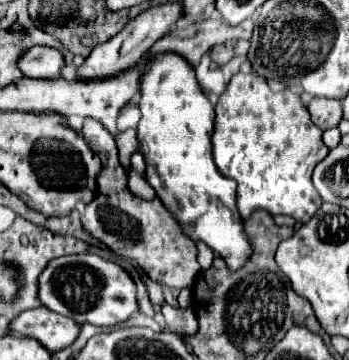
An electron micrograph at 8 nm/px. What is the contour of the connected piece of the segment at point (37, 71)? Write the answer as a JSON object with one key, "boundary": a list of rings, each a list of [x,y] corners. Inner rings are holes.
{"boundary":[[[32,46],[20,54],[18,68],[28,78],[58,78],[64,68],[64,58],[54,48]]]}

